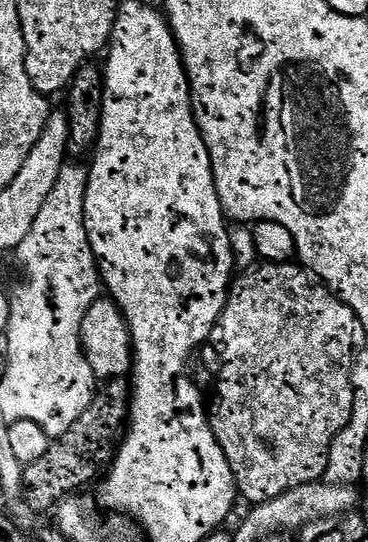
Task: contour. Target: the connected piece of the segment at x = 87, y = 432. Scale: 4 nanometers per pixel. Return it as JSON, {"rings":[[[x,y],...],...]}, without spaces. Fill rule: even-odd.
{"rings":[[[125,377],[103,381],[97,387],[92,404],[84,408],[84,416],[80,416],[80,420],[76,420],[76,424],[72,424],[64,436],[53,439],[48,452],[44,452],[40,460],[25,467],[22,481],[24,497],[35,512],[53,511],[63,498],[71,497],[81,491],[78,490],[81,486],[88,485],[90,481],[93,483],[99,477],[104,464],[113,459],[123,437],[130,417],[131,397],[132,386]]]}

